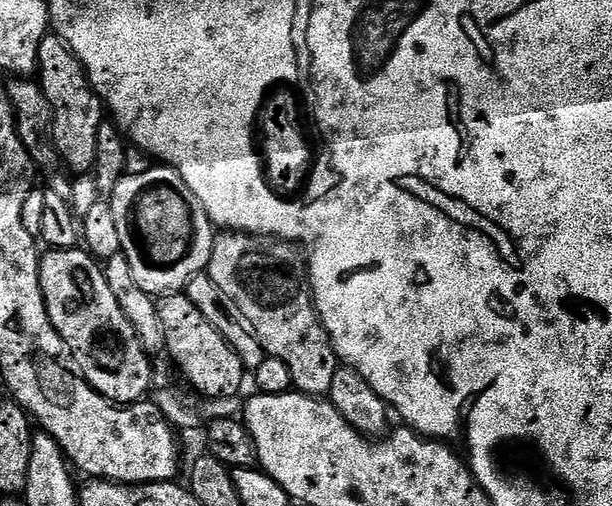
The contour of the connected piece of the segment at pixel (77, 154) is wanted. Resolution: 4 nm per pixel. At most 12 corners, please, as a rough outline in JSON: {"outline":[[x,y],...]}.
{"outline":[[47,34],[37,79],[52,143],[74,174],[94,167],[99,100],[61,36]]}

